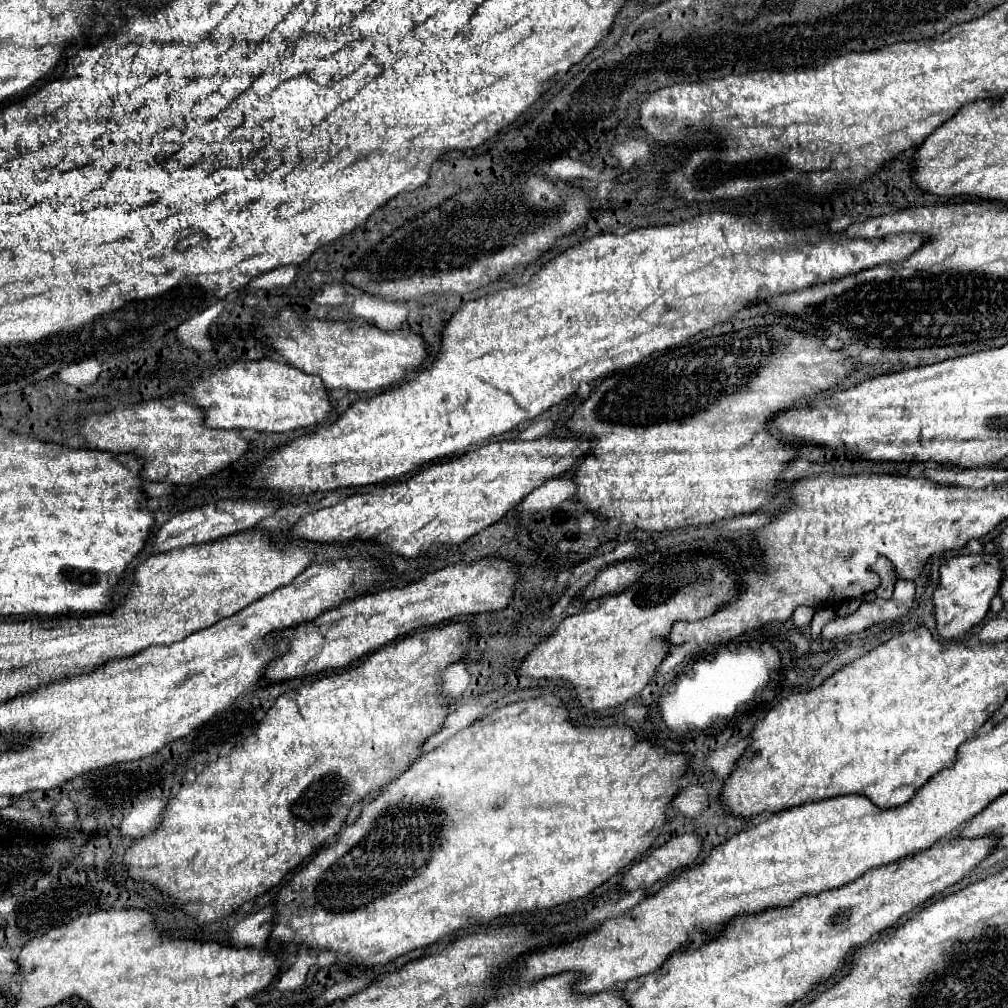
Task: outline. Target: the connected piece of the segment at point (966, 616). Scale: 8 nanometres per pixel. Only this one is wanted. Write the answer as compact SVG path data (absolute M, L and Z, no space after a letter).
M986 551L952 557L940 567L940 585L934 591L934 611L942 639L960 639L972 625L986 617L990 601L1000 589L1002 573L1002 559Z

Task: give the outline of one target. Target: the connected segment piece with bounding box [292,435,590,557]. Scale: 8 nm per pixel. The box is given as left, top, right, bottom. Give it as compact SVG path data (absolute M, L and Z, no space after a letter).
M544 435L534 441L522 441L522 439L496 441L496 443L478 447L474 451L468 451L460 457L454 457L450 461L420 469L418 473L408 477L408 481L400 481L400 483L390 485L390 493L386 493L386 495L358 493L358 495L352 495L346 501L334 505L334 507L314 511L296 523L292 533L294 533L294 537L304 537L310 541L342 539L342 543L348 543L354 539L362 539L362 541L374 539L404 557L416 557L434 545L462 543L468 537L472 537L474 533L500 521L514 505L518 505L534 489L542 487L548 479L560 477L562 473L570 471L576 465L576 461L582 455L586 455L588 451L590 451L590 441L582 439L582 437Z

